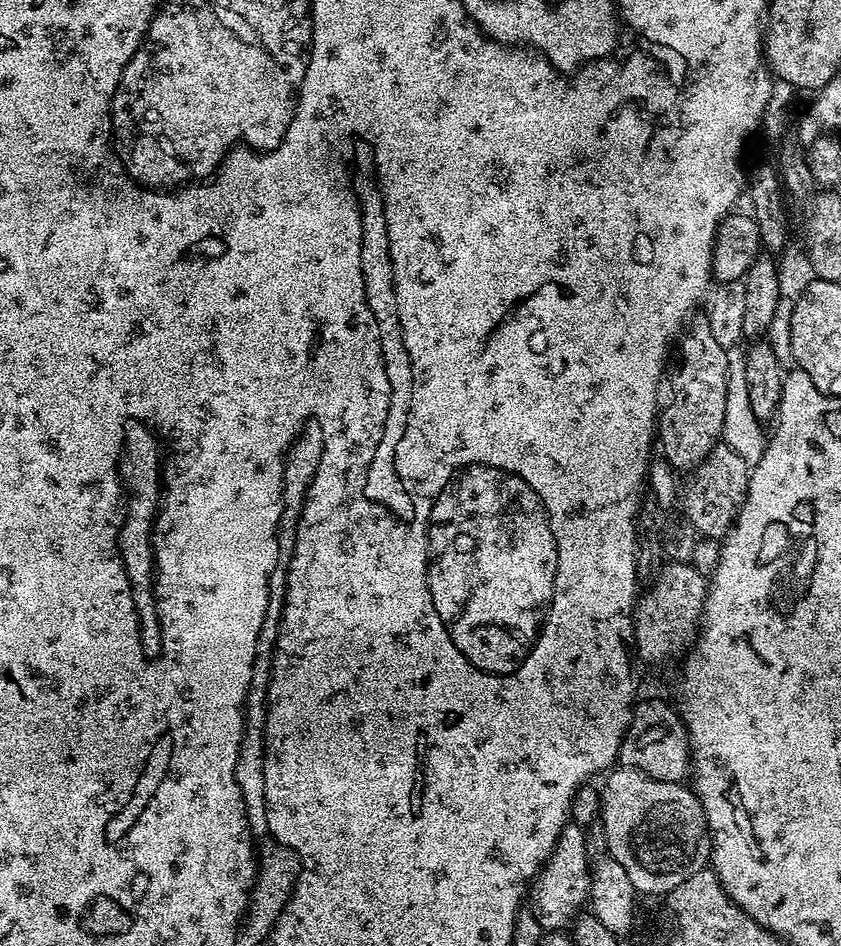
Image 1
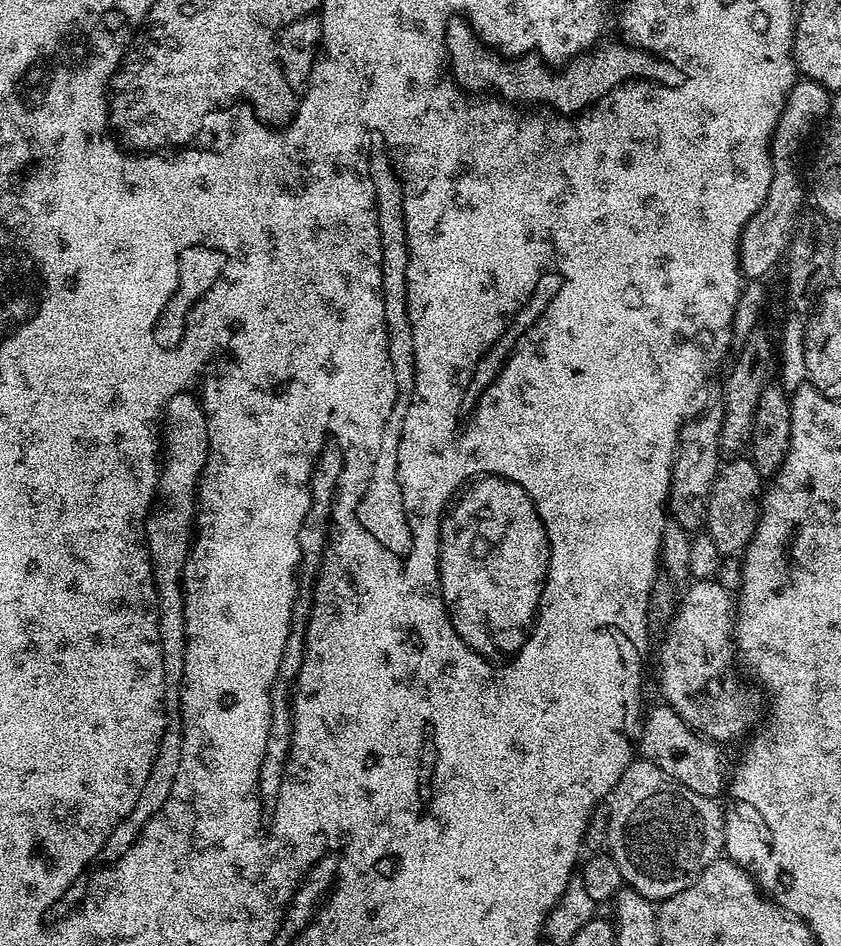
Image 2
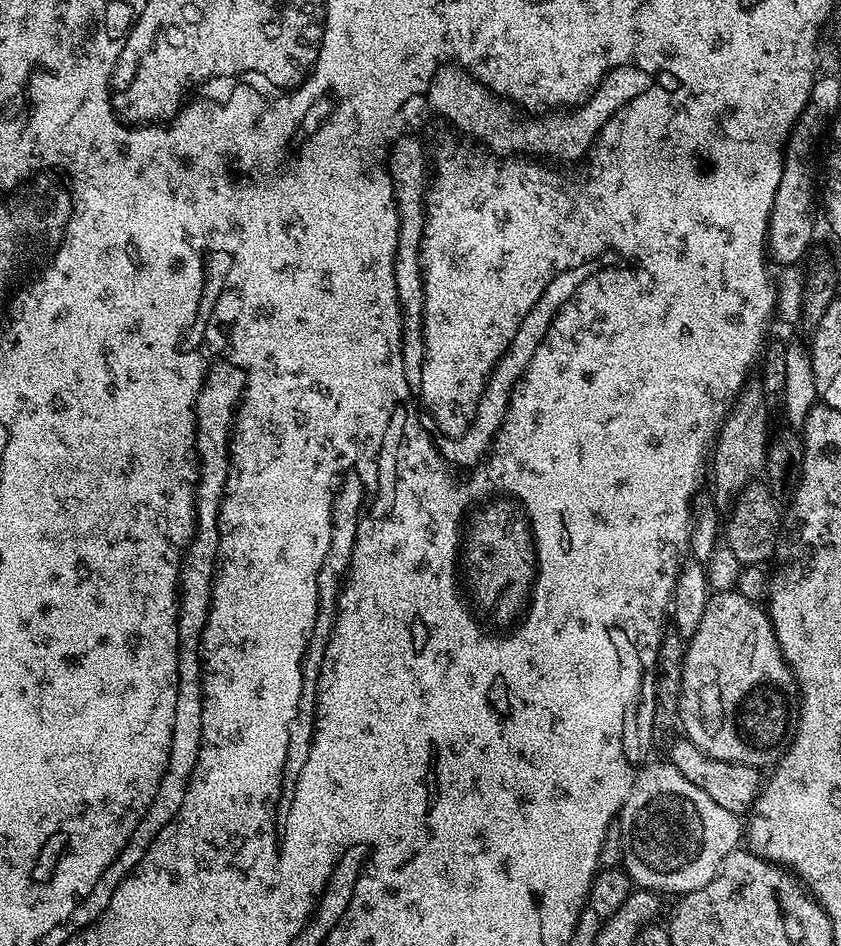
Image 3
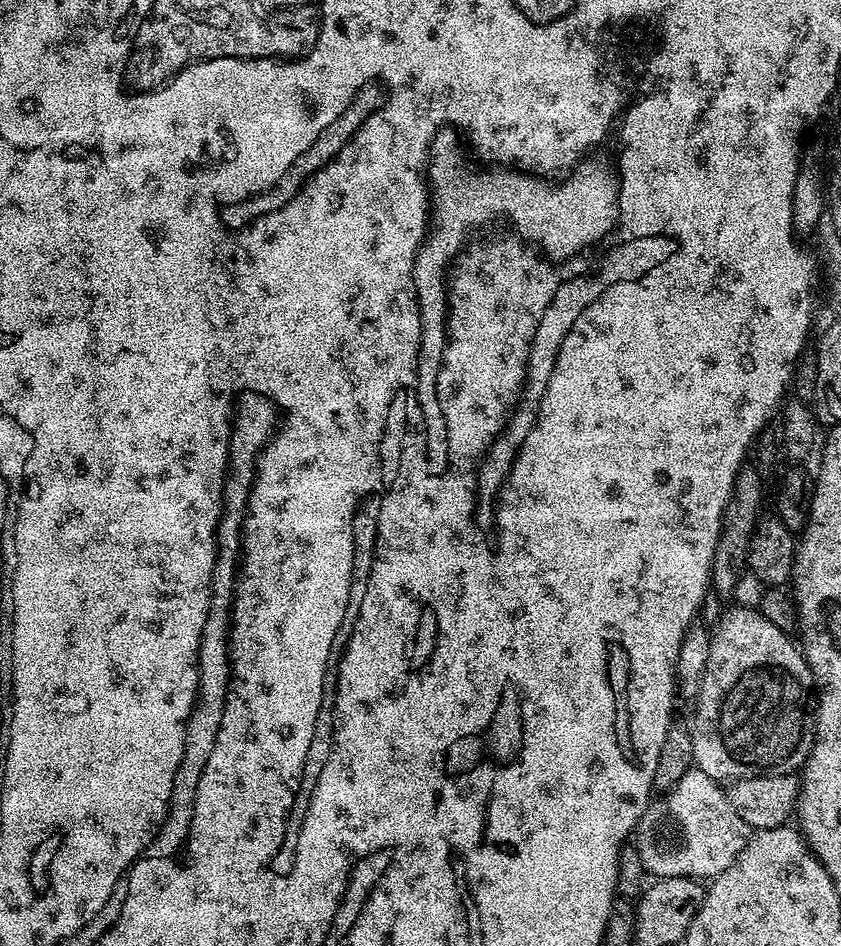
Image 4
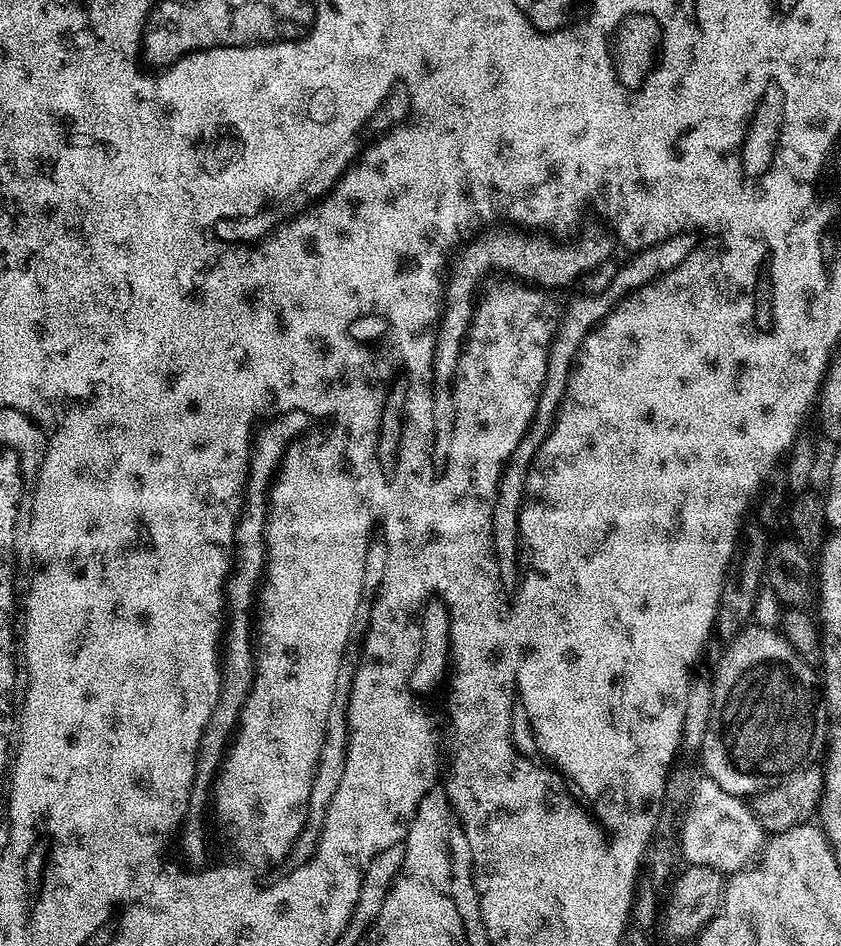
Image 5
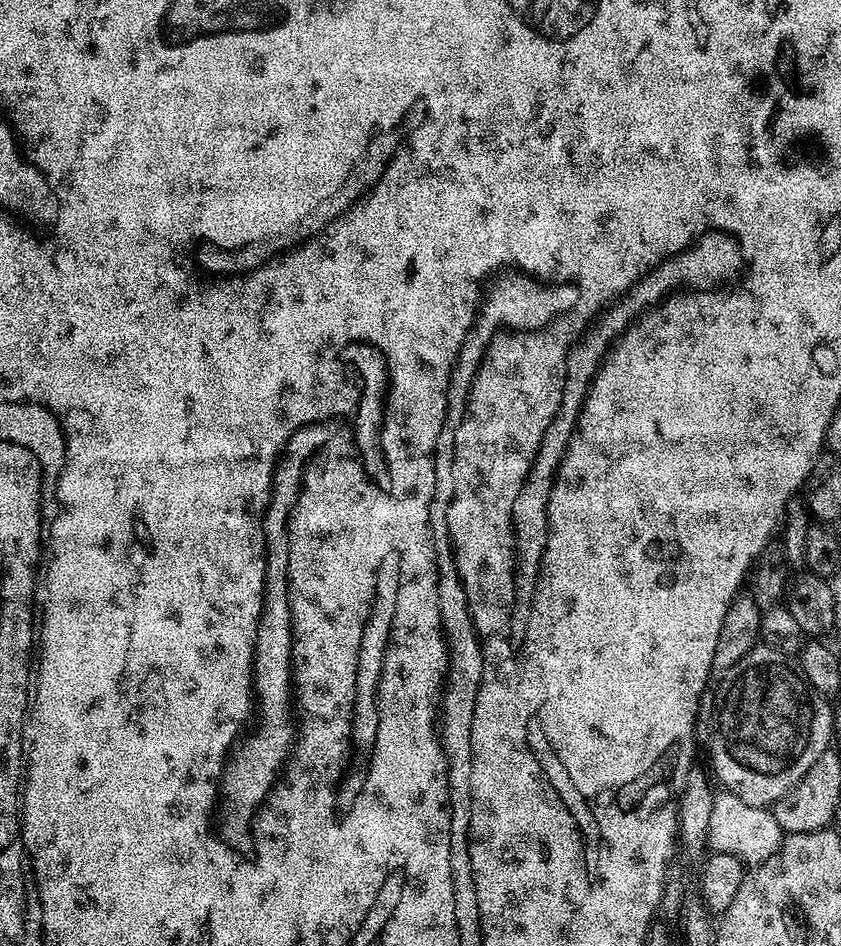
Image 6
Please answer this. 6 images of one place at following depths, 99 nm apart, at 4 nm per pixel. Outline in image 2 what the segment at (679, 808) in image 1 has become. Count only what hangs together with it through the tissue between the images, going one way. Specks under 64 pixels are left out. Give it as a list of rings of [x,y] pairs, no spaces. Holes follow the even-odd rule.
[[[636,758],[628,765],[628,769],[622,774],[622,778],[616,784],[610,793],[610,799],[607,801],[608,809],[608,847],[607,851],[612,856],[614,862],[621,871],[621,878],[627,887],[632,888],[638,894],[645,896],[647,900],[659,902],[670,898],[674,894],[678,894],[682,890],[686,890],[689,884],[696,877],[702,874],[702,870],[706,870],[706,866],[710,866],[710,862],[721,859],[724,852],[724,814],[725,809],[716,805],[717,801],[710,796],[703,796],[694,790],[690,790],[686,786],[682,786],[674,778],[670,778],[658,766],[654,766],[650,761],[643,758]]]

